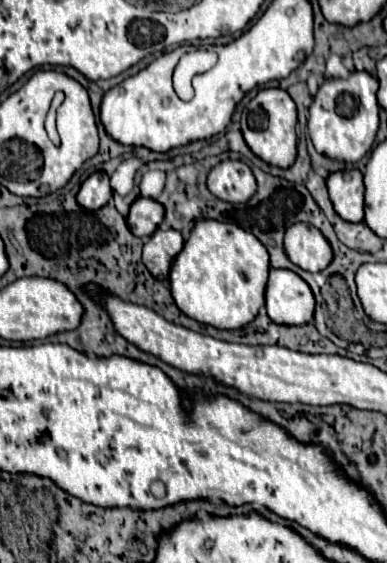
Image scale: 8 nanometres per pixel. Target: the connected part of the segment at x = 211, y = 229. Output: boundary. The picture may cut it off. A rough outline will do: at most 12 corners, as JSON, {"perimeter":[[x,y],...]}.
{"perimeter":[[196,219],[168,281],[184,315],[240,329],[264,305],[268,251]]}

